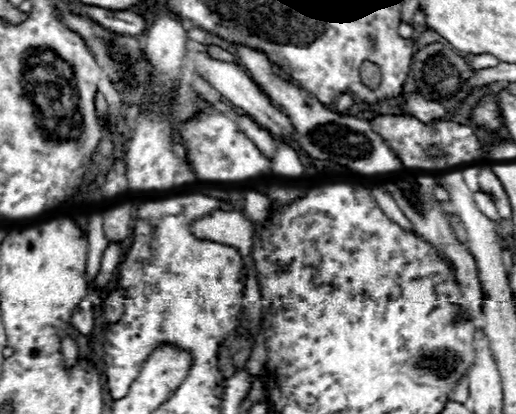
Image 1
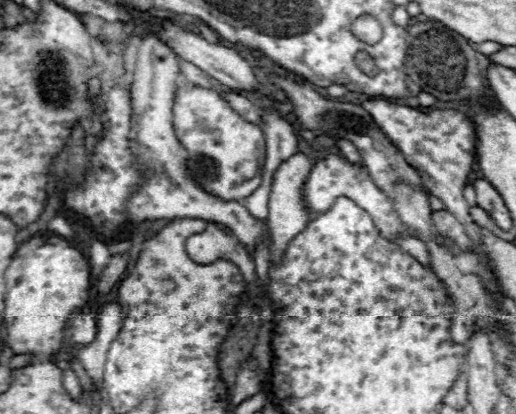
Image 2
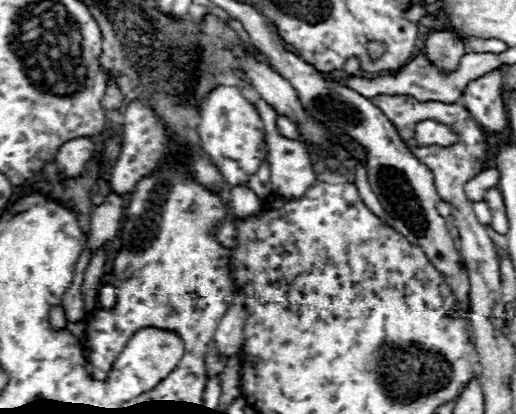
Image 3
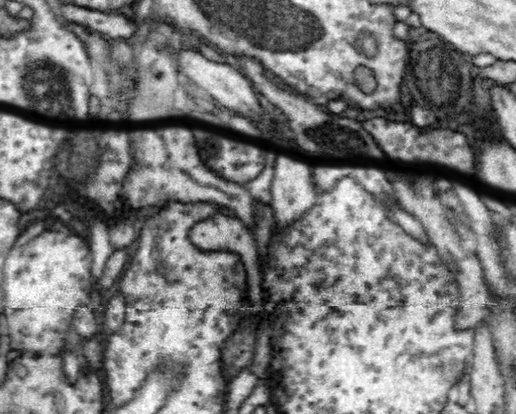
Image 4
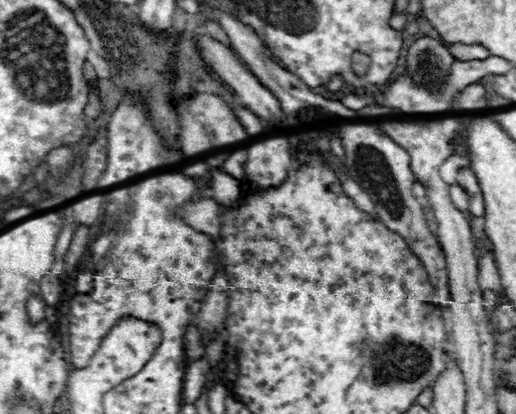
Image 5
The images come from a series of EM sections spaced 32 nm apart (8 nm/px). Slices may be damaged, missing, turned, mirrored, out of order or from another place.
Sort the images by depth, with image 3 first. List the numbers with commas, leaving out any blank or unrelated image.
3, 5, 1, 4, 2

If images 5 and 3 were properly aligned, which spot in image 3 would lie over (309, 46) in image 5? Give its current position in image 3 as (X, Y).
(323, 35)

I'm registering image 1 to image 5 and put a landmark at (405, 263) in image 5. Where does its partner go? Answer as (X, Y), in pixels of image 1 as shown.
(436, 267)

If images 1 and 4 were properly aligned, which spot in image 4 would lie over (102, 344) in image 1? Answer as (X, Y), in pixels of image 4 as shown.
(104, 349)

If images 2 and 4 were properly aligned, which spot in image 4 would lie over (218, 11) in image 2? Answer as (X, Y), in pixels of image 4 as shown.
(216, 25)

